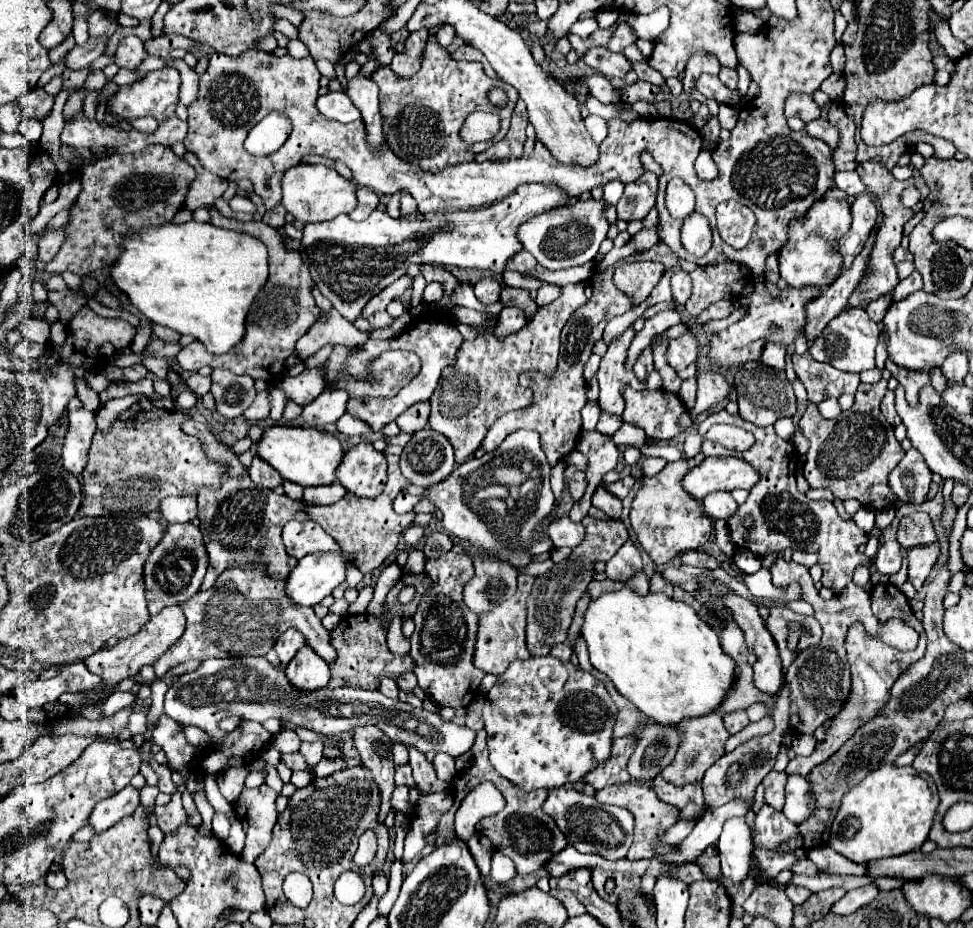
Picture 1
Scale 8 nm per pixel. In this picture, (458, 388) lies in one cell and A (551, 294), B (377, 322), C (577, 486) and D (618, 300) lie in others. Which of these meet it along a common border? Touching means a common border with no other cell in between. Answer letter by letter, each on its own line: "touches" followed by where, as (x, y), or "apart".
A: touches (553, 300)
B: apart
C: apart
D: touches (560, 337)

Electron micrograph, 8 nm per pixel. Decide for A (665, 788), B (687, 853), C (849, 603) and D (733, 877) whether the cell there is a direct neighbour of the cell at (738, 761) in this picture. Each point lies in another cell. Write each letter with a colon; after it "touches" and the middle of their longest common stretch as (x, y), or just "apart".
A: touches (703, 792)
B: touches (732, 801)
C: touches (789, 704)
D: touches (747, 823)

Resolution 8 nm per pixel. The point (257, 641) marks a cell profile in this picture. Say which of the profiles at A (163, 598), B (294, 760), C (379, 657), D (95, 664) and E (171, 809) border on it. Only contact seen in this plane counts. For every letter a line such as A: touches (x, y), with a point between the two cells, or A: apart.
A: touches (190, 597)
B: apart
C: touches (333, 647)
D: touches (179, 636)
E: apart

